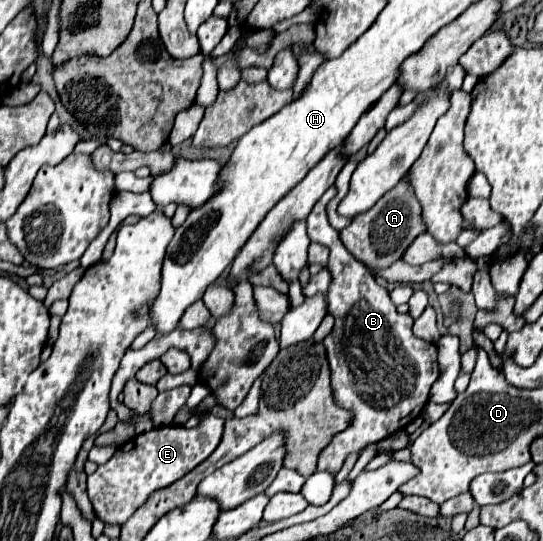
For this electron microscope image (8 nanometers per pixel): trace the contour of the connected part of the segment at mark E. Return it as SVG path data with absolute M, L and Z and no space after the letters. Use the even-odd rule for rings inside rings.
M207 415L193 429L169 425L145 433L145 445L137 445L135 439L123 443L115 455L105 465L99 465L99 469L87 479L87 491L95 515L105 523L125 523L141 505L147 503L151 493L169 487L217 449L223 435L223 423L225 419Z

